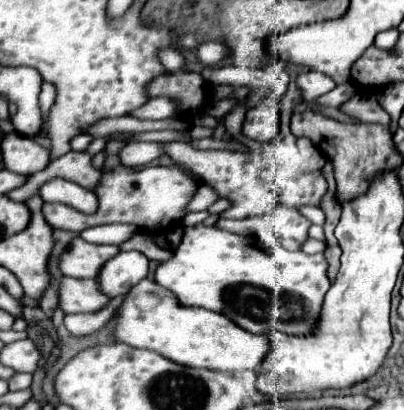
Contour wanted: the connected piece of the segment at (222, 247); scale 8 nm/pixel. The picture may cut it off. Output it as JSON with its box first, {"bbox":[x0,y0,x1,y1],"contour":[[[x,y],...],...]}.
{"bbox":[155,225,331,335],"contour":[[[207,225],[183,227],[183,231],[183,239],[179,247],[173,251],[173,257],[163,261],[155,269],[155,281],[165,289],[173,291],[183,305],[203,307],[221,313],[251,333],[265,335],[269,327],[285,331],[289,335],[303,335],[311,331],[313,323],[317,321],[317,315],[321,313],[323,297],[331,287],[331,281],[327,279],[327,261],[323,253],[305,255],[303,251],[287,251],[283,247],[279,247],[277,251],[259,243],[257,237],[245,237]]]}

